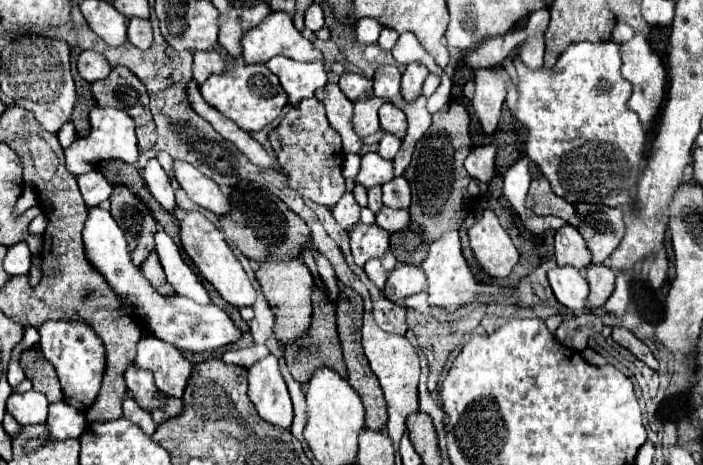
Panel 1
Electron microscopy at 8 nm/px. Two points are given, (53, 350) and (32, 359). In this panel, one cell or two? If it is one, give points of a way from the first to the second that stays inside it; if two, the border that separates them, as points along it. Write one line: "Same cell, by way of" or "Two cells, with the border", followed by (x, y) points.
Two cells, with the border (39, 350), (43, 353), (44, 358), (51, 362), (52, 366), (56, 369), (64, 401)

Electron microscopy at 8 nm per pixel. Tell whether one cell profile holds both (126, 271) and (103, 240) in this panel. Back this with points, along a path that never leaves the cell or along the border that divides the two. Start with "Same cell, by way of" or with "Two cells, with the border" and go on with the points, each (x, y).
Same cell, by way of (112, 258)

